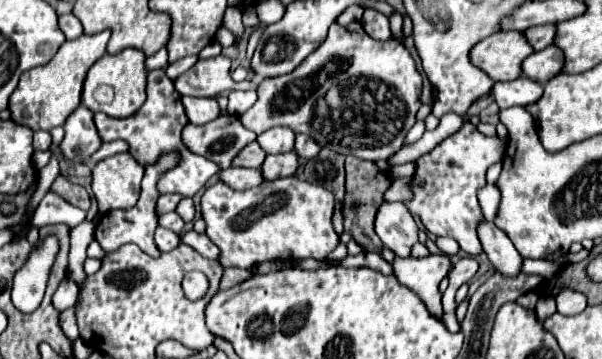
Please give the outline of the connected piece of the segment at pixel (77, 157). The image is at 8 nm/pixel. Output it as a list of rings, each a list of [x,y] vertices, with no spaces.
[[[82,105],[66,119],[64,131],[66,135],[60,143],[60,151],[70,165],[86,163],[102,145],[92,121],[92,111]]]

